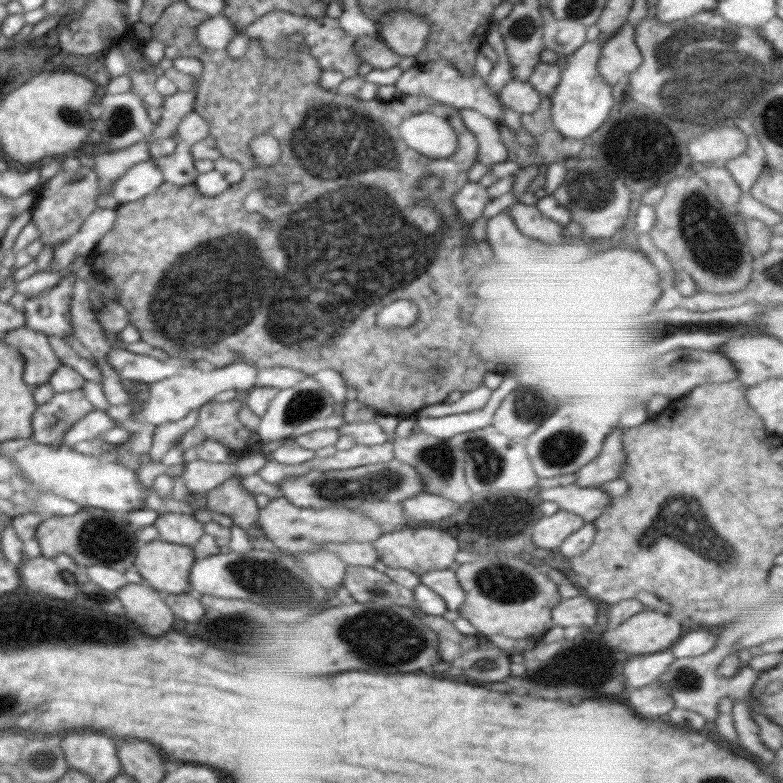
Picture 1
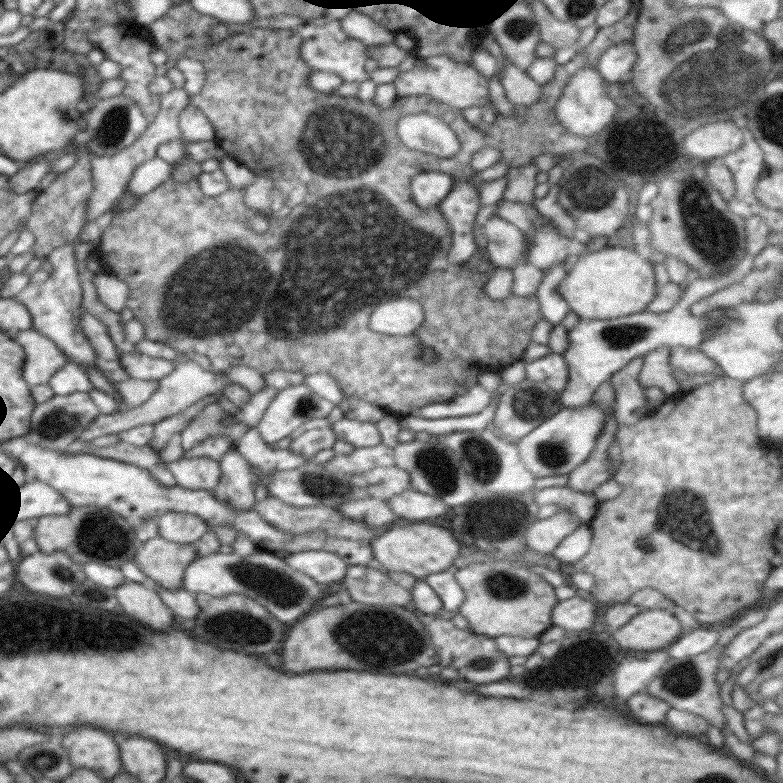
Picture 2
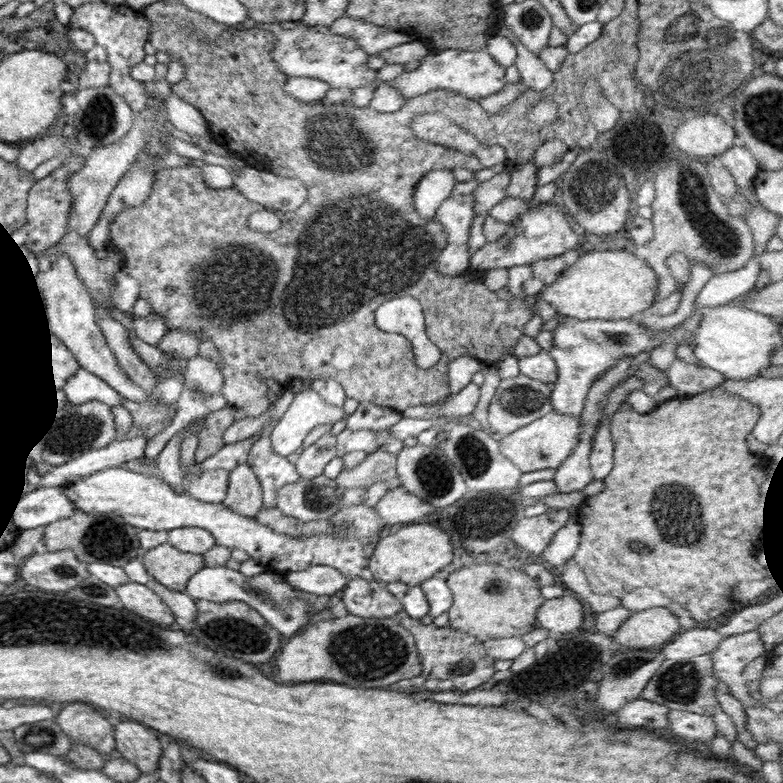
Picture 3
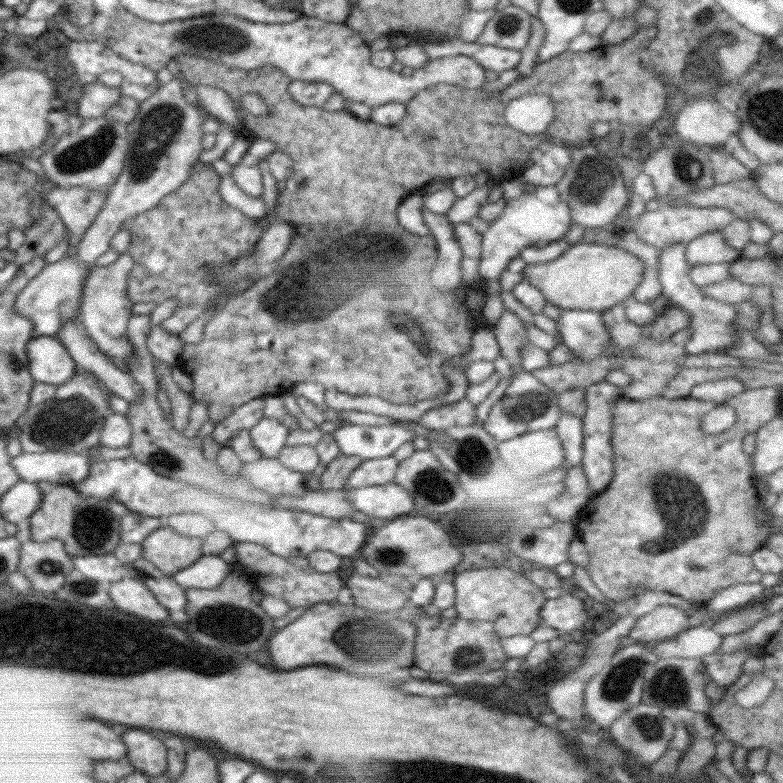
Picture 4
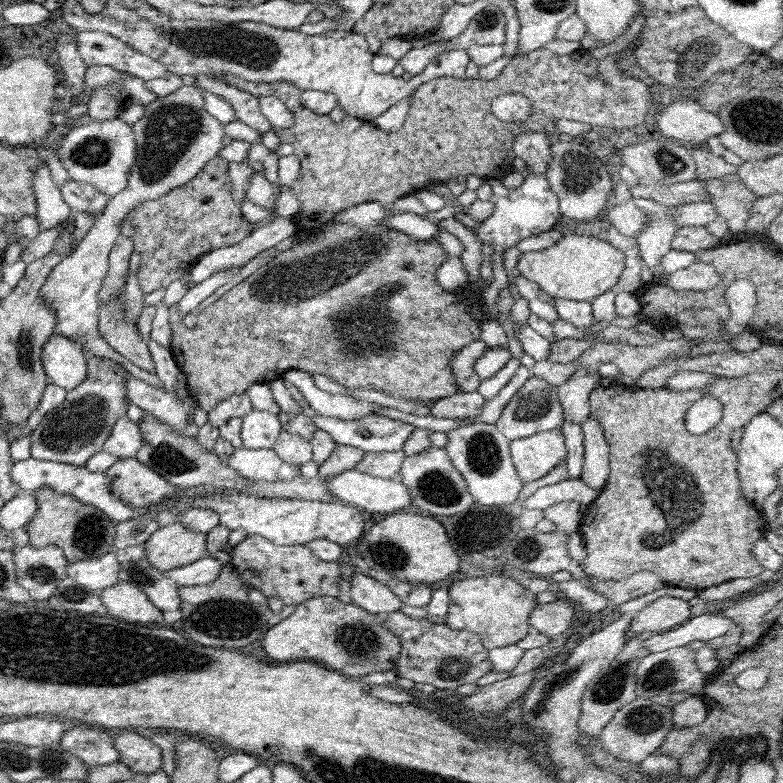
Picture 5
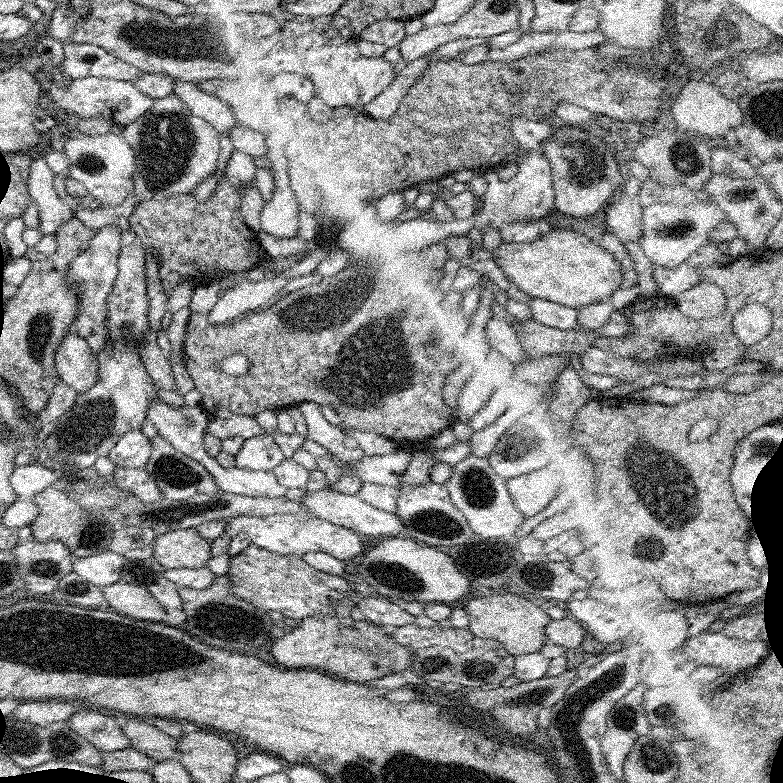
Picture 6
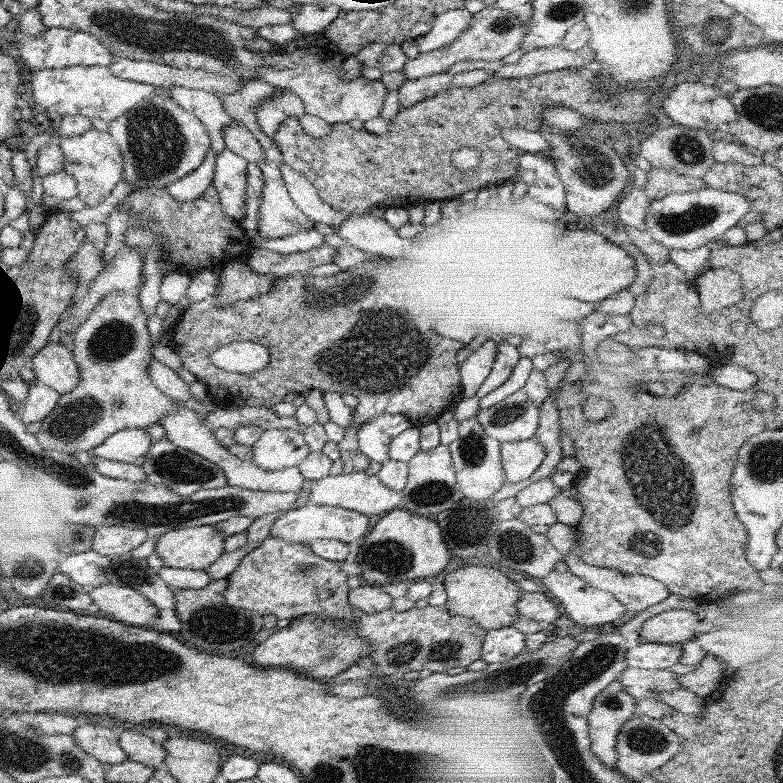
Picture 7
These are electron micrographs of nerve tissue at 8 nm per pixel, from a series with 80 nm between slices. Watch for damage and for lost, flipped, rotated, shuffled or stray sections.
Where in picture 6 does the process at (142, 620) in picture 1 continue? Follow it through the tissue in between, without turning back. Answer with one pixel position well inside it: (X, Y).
(124, 597)

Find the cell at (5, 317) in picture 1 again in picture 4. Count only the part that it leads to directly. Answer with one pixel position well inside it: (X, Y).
(165, 138)

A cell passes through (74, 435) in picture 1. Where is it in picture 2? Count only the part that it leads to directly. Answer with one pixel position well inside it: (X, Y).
(188, 384)

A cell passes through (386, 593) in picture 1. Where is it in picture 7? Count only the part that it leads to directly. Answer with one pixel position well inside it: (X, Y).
(368, 597)

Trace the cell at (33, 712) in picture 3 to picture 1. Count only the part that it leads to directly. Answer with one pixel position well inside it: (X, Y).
(6, 752)

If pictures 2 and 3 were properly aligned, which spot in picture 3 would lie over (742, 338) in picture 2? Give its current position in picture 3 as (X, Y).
(748, 344)

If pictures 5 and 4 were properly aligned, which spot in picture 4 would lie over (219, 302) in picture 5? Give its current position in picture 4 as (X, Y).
(228, 312)

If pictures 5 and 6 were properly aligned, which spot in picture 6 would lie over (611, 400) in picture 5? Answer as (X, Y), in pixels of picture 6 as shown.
(605, 417)

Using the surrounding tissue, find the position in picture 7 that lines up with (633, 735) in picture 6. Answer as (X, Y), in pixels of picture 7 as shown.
(624, 713)

